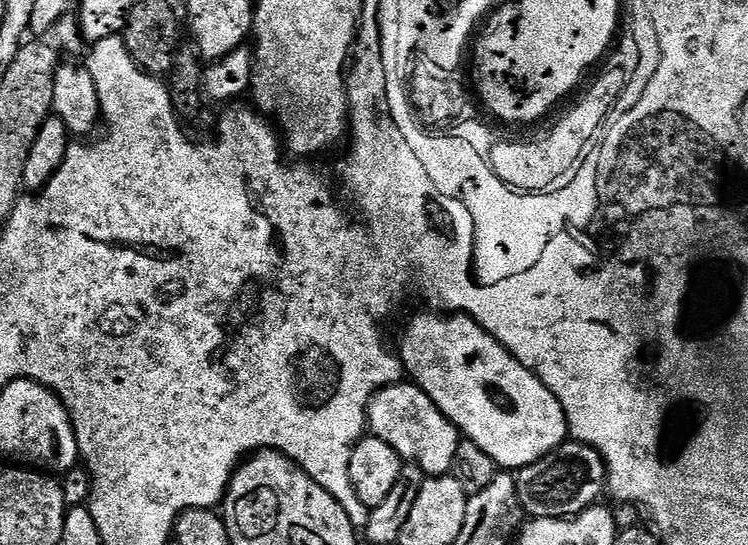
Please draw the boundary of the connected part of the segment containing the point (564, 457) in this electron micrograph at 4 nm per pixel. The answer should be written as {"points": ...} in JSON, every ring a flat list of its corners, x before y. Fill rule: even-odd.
{"points":[[565,442,547,452,541,460,536,461,536,477,532,484,540,488,541,496,523,497,525,513,533,520,558,520,580,515,587,508,593,507,596,500,606,488,606,465,603,456,583,442]]}

